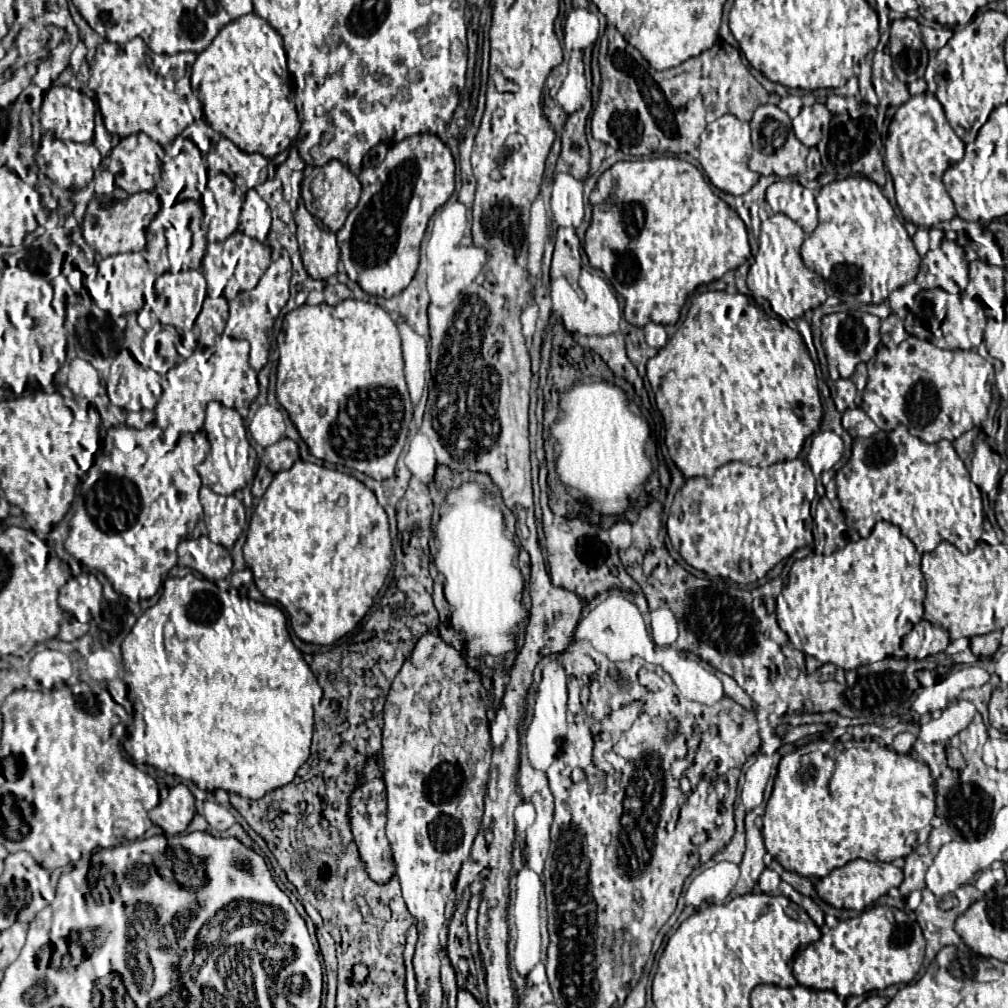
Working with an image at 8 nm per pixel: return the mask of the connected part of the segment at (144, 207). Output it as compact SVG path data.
M114 189L112 199L110 197L104 201L94 199L88 205L88 211L82 223L86 243L102 257L108 257L114 253L126 253L126 251L142 251L146 247L146 225L154 217L152 207L146 201L148 197L150 193L136 193L130 197L122 189Z

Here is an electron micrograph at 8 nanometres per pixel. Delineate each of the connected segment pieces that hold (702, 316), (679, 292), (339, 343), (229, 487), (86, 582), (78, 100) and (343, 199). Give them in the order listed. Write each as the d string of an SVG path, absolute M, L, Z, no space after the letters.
M706 291L706 293L696 295L692 299L692 305L688 309L688 315L686 315L686 321L682 323L682 327L674 333L674 337L668 341L668 345L664 349L660 349L656 357L652 357L648 361L646 369L648 369L648 381L656 395L656 407L660 409L662 417L664 417L668 453L684 477L712 477L720 465L730 463L730 461L744 461L752 467L769 467L774 463L794 460L799 458L806 437L816 433L820 427L822 403L820 403L820 393L818 393L818 379L816 379L814 361L808 355L802 335L796 329L790 329L784 321L768 317L762 311L762 307L758 307L754 303L754 299L748 295L742 295L742 293L730 295L726 291Z
M656 157L640 161L618 161L598 179L590 195L592 223L586 231L584 249L594 269L600 269L616 293L624 297L624 319L636 327L650 321L668 325L680 319L680 309L688 295L726 271L736 269L751 256L744 221L720 197L716 197L704 175L688 161L676 157Z
M346 299L342 301L340 305L336 307L330 307L330 305L316 305L316 307L310 307L310 305L302 305L294 311L290 311L286 317L284 317L284 323L282 323L282 331L278 335L278 351L280 351L280 361L278 361L278 381L276 381L276 397L278 397L278 403L288 411L290 415L290 421L294 423L294 427L298 429L300 437L304 439L304 443L308 445L310 453L316 457L316 459L322 459L322 461L328 461L332 465L344 465L344 467L350 467L350 469L356 469L356 471L362 471L366 473L368 477L376 479L376 481L382 481L382 479L388 479L394 475L394 469L396 469L396 461L402 453L402 447L406 443L406 435L408 435L408 427L410 427L410 421L412 421L412 407L410 407L410 397L408 397L408 387L406 387L406 381L404 381L404 359L402 359L402 339L400 339L400 333L398 333L398 325L396 321L390 317L390 313L386 309L382 309L380 305L374 305L374 303L368 303L368 301L358 301L358 299Z
M208 403L203 430L208 435L212 451L204 463L198 465L202 483L218 495L232 495L234 491L244 489L244 485L255 476L257 454L246 437L246 427L240 413L236 409L222 407L222 403Z
M82 572L78 576L72 576L70 581L60 589L58 603L64 611L72 613L80 623L93 620L100 623L103 621L101 616L102 585L97 577L88 577L96 576L93 573Z
M51 86L45 92L40 109L40 123L45 131L51 131L55 138L62 141L90 143L94 136L94 119L97 106L94 97L87 97L79 90L67 86Z
M334 159L322 167L312 167L312 171L308 175L304 175L304 179L308 179L308 185L306 185L306 181L302 181L302 201L304 201L306 209L314 217L320 217L320 221L330 231L334 231L334 233L340 231L348 213L356 207L356 203L360 199L362 187L360 187L358 177L346 165L342 165L340 161Z

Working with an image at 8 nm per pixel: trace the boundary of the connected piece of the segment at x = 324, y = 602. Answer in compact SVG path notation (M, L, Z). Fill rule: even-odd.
M298 461L294 463L292 469L276 473L270 487L266 489L266 495L262 495L262 499L258 501L254 513L252 513L252 521L250 521L250 529L246 535L246 543L244 543L244 559L246 565L252 569L254 573L254 581L256 587L262 591L264 597L268 597L270 601L278 601L288 617L290 617L290 625L294 629L294 633L306 641L320 646L331 646L338 642L341 638L350 633L358 621L368 613L368 609L374 603L374 597L378 595L380 587L384 585L384 579L392 567L392 540L389 530L389 521L386 517L386 511L378 505L376 495L364 485L360 483L356 477L340 472L335 468L325 466L323 464L306 463L306 461Z

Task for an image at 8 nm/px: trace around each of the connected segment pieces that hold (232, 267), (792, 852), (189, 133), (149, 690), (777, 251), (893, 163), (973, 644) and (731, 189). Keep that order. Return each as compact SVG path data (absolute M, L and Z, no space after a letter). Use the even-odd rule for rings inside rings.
M239 231L222 243L208 243L208 251L202 259L202 273L208 283L208 297L220 297L223 291L223 296L230 301L240 292L254 289L262 279L262 275L266 273L268 265L270 265L270 247Z
M812 741L782 757L772 795L766 803L762 837L766 851L788 871L808 879L822 879L848 861L894 861L926 843L936 811L934 779L926 763L898 755L872 741Z
M200 119L189 125L181 135L193 141L201 152L207 153L219 139L216 134L204 119Z
M192 573L178 579L168 577L162 587L162 595L158 603L142 617L138 617L136 625L128 633L128 637L122 643L122 657L124 657L124 683L126 683L126 699L130 703L130 711L125 710L134 717L130 739L132 741L132 756L136 764L152 765L168 775L178 775L182 779L194 781L204 791L216 791L224 789L228 793L238 793L246 799L262 799L268 791L274 791L278 787L284 787L292 783L296 771L306 763L310 755L312 743L312 731L314 731L314 707L322 699L322 687L318 685L316 677L312 675L308 663L304 661L302 653L294 647L288 629L286 629L286 615L268 603L258 603L252 599L240 599L236 591L231 588L220 591L212 581L194 577Z
M776 213L772 219L762 223L760 249L748 273L748 289L754 297L764 297L770 301L772 311L790 321L802 317L808 309L816 309L826 301L824 279L810 271L800 257L800 247L804 243L804 231L790 217Z
M922 93L900 105L888 127L884 146L883 162L894 183L895 199L904 219L926 229L954 219L956 209L944 189L942 175L952 163L964 157L964 143L946 123L938 99L930 93Z
M1000 631L978 635L970 639L970 649L976 657L992 657L1000 647Z
M724 115L724 117L716 119L702 133L702 141L700 141L698 151L700 151L698 161L704 169L704 173L708 175L710 183L716 185L724 193L744 195L760 179L760 175L748 167L748 161L750 161L752 151L754 151L752 141L750 141L748 121L740 121L734 115Z

